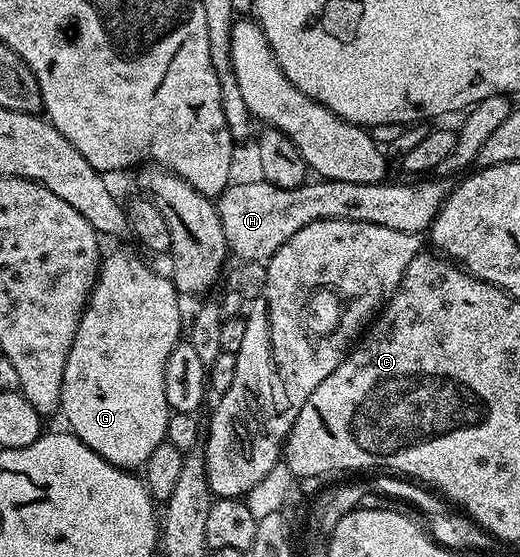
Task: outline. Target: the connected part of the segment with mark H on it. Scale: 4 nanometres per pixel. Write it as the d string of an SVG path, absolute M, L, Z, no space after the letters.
M315 178L303 183L300 188L278 188L268 180L254 179L244 184L228 184L217 200L230 255L240 256L239 260L243 262L270 260L274 252L281 250L281 246L297 234L297 230L318 220L369 222L389 226L389 230L426 233L453 187L452 181L447 178L423 178L420 184L362 184Z

